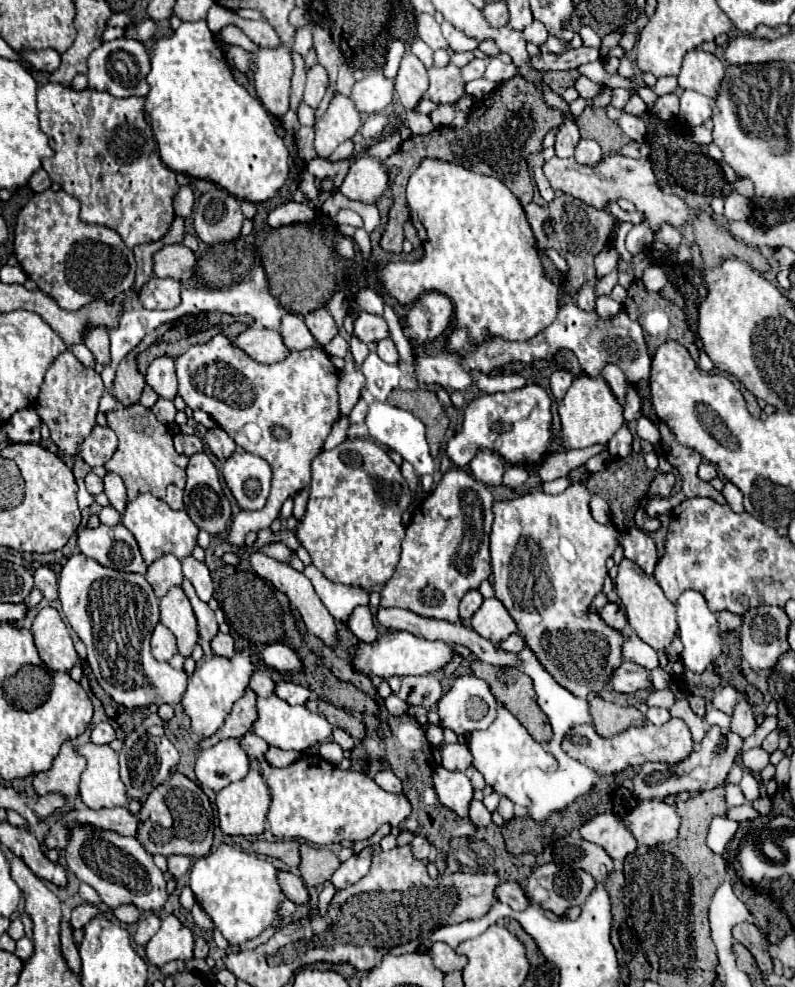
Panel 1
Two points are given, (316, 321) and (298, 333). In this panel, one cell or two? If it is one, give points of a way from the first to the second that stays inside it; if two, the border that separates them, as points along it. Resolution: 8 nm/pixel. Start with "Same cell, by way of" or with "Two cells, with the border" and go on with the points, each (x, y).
Two cells, with the border (303, 315), (304, 322), (306, 323), (308, 330), (310, 330), (312, 336), (314, 336), (314, 338), (320, 343), (320, 346), (323, 347)

